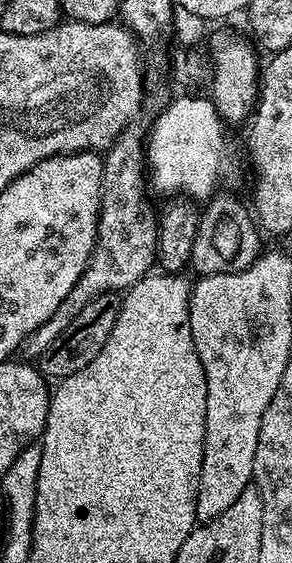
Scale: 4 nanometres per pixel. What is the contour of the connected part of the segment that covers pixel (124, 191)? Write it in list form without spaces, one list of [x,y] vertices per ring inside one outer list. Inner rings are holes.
[[[126,129],[104,152],[103,177],[101,178],[101,212],[97,222],[97,240],[85,272],[79,277],[75,289],[63,297],[59,309],[35,329],[23,344],[23,355],[33,361],[51,346],[51,341],[75,321],[75,317],[93,299],[100,295],[121,293],[133,286],[145,275],[150,274],[157,257],[158,212],[149,204],[147,190],[147,164],[145,162],[146,140],[134,129]]]

